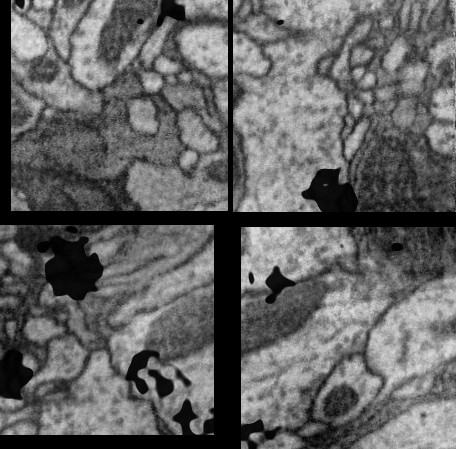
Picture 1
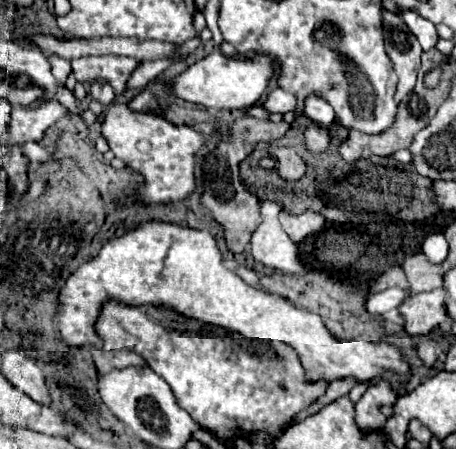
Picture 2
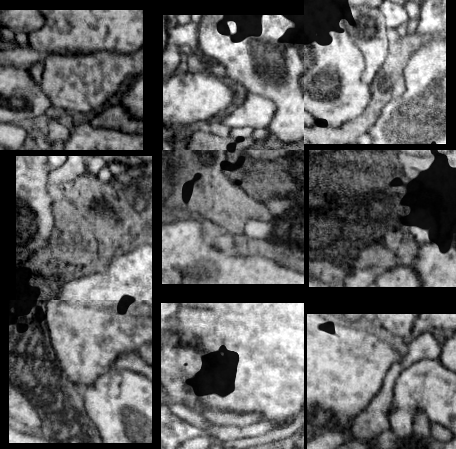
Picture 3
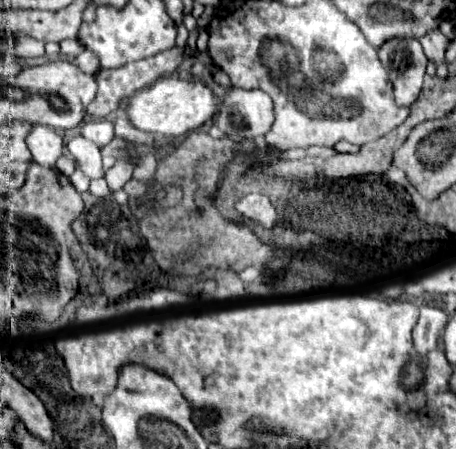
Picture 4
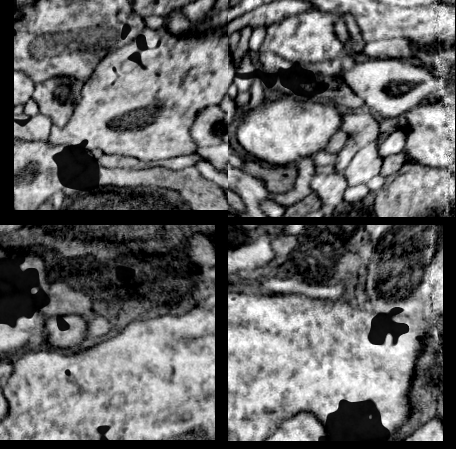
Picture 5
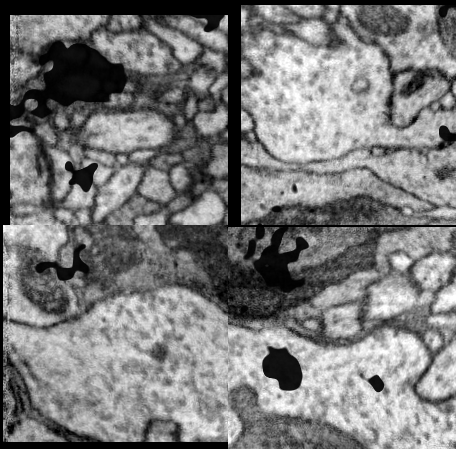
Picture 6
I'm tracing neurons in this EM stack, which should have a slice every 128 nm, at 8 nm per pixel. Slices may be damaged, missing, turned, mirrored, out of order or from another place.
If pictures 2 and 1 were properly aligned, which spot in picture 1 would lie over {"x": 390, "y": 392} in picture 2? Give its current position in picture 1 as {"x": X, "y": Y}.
{"x": 65, "y": 360}

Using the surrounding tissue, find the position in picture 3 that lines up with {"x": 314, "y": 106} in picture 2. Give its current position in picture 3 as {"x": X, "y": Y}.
{"x": 303, "y": 106}

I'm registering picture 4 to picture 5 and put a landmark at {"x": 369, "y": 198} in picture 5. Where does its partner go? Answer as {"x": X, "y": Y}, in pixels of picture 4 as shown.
{"x": 84, "y": 211}

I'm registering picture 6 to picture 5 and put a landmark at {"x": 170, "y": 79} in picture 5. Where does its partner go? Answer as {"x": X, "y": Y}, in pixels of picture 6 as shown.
{"x": 309, "y": 62}

